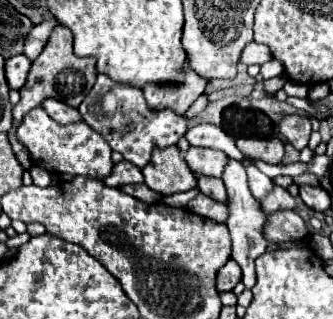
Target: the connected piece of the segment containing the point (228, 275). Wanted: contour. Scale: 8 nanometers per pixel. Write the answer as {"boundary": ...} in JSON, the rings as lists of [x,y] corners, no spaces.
{"boundary":[[[228,261],[220,271],[218,271],[218,283],[216,283],[216,287],[218,287],[218,291],[222,293],[222,291],[232,291],[234,287],[236,287],[236,283],[240,281],[240,277],[242,277],[242,273],[240,273],[240,267],[238,267],[238,263],[236,261]]]}

